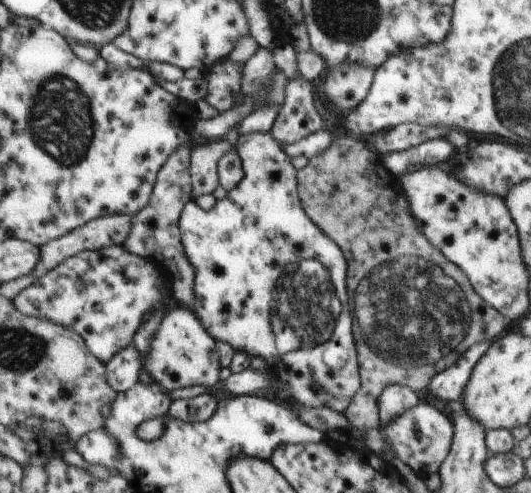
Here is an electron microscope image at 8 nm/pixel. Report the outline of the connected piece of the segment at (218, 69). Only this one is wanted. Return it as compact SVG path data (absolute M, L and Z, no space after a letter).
M226 59L214 65L211 73L205 75L208 81L208 93L206 101L210 102L219 112L228 111L234 107L236 93L242 93L242 76L244 76L244 65Z

